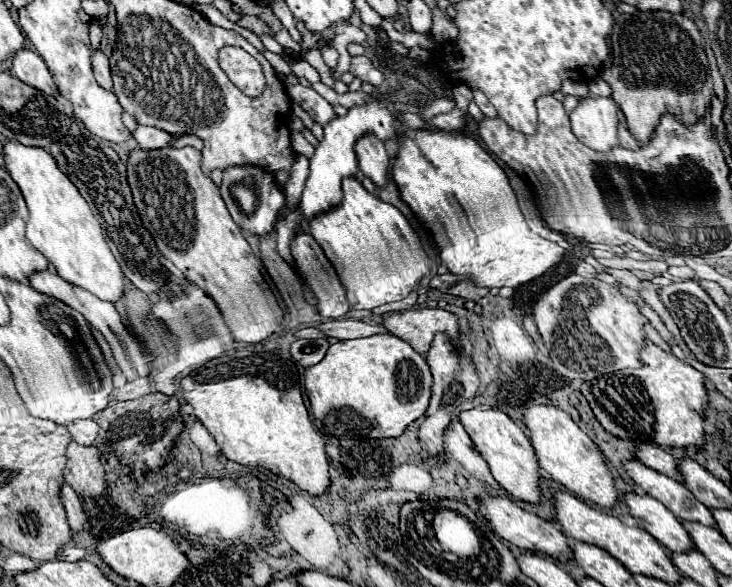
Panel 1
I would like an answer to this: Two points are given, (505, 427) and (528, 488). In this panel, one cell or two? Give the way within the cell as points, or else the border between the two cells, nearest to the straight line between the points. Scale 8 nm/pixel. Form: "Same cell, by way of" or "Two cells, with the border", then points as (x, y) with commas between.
Same cell, by way of (512, 449), (529, 471)

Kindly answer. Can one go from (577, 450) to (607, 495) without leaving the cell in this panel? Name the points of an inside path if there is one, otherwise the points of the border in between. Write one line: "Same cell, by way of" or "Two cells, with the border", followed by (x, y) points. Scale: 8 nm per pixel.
Same cell, by way of (590, 483)

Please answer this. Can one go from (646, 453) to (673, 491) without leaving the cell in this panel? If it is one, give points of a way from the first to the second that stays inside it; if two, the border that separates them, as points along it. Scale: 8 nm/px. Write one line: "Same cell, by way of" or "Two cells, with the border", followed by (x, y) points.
Two cells, with the border (634, 459), (639, 460), (639, 462), (653, 470), (657, 470), (657, 472), (662, 472), (665, 476), (673, 478), (673, 480), (682, 481)

